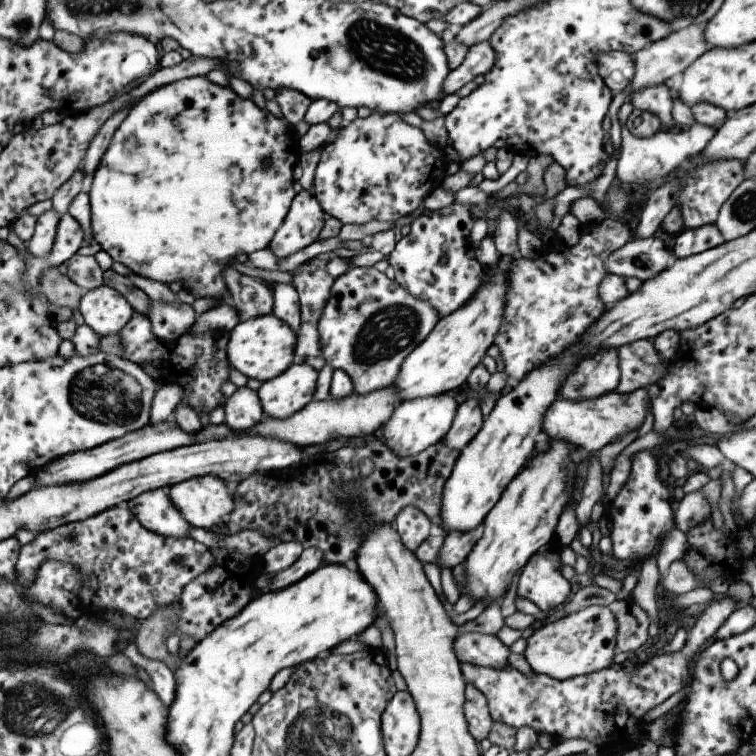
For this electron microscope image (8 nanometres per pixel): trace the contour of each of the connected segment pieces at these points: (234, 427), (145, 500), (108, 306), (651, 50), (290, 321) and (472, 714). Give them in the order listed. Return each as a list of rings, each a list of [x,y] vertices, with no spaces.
[[[249,387],[238,388],[224,405],[225,424],[236,435],[244,434],[258,425],[263,412],[257,392]]]
[[[170,487],[147,491],[126,502],[126,507],[150,532],[171,538],[189,538],[191,525],[172,504],[168,490]]]
[[[106,284],[86,291],[78,309],[85,324],[101,337],[119,334],[135,312],[124,296]]]
[[[688,26],[688,28],[674,31],[668,38],[654,42],[639,52],[633,53],[635,66],[635,76],[632,80],[632,90],[642,90],[642,88],[654,87],[665,84],[670,78],[681,73],[692,62],[695,62],[704,52],[708,52],[713,47],[704,40],[705,26]]]
[[[277,283],[273,289],[273,314],[286,322],[298,334],[301,324],[301,305],[292,284]]]
[[[466,683],[464,716],[468,724],[468,731],[479,744],[489,736],[493,720],[489,714],[486,696],[474,686]]]

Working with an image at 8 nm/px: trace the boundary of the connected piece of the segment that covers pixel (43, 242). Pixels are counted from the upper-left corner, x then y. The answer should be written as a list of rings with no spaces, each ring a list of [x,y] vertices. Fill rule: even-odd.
[[[53,209],[44,212],[37,217],[35,230],[32,238],[28,240],[27,250],[32,256],[42,258],[46,254],[50,254],[56,238],[56,230],[61,220],[60,214],[57,214]]]

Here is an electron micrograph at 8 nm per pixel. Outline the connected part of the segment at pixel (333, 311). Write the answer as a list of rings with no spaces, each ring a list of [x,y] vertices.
[[[350,267],[349,270],[334,280],[330,288],[329,299],[326,302],[325,308],[322,310],[321,318],[317,325],[319,333],[319,348],[325,364],[329,365],[333,370],[342,370],[352,380],[354,391],[358,395],[368,395],[378,390],[386,389],[394,385],[396,376],[400,371],[402,362],[412,350],[415,350],[420,343],[430,335],[430,332],[436,327],[440,318],[437,316],[437,311],[432,309],[426,302],[419,300],[417,297],[411,296],[404,288],[398,285],[395,280],[389,280],[384,273],[379,272],[375,267]]]

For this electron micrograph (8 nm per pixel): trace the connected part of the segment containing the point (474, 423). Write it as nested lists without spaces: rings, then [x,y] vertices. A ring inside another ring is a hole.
[[[468,398],[460,404],[450,431],[442,440],[444,446],[462,451],[481,430],[482,416],[479,399]]]

